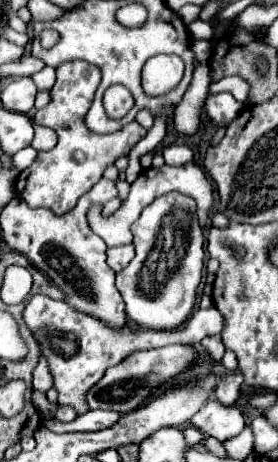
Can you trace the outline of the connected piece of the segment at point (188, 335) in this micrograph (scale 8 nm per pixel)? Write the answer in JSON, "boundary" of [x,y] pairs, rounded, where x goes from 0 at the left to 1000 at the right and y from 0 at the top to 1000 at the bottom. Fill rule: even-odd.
{"boundary":[[[122,636],[86,671],[86,697],[137,732],[151,766],[173,775],[180,805],[194,814],[194,840],[209,844],[209,874],[252,879],[281,900],[324,887],[309,853],[317,844],[374,814],[396,792],[439,784],[460,766],[525,753],[576,753],[604,745],[712,745],[734,727],[791,723],[806,706],[806,688],[784,667],[698,671],[691,684],[640,714],[511,714],[496,706],[453,701],[439,714],[410,714],[381,706],[381,697],[353,697],[353,688],[324,680],[295,680],[288,671],[259,671],[252,658],[187,649],[158,636]]]}

